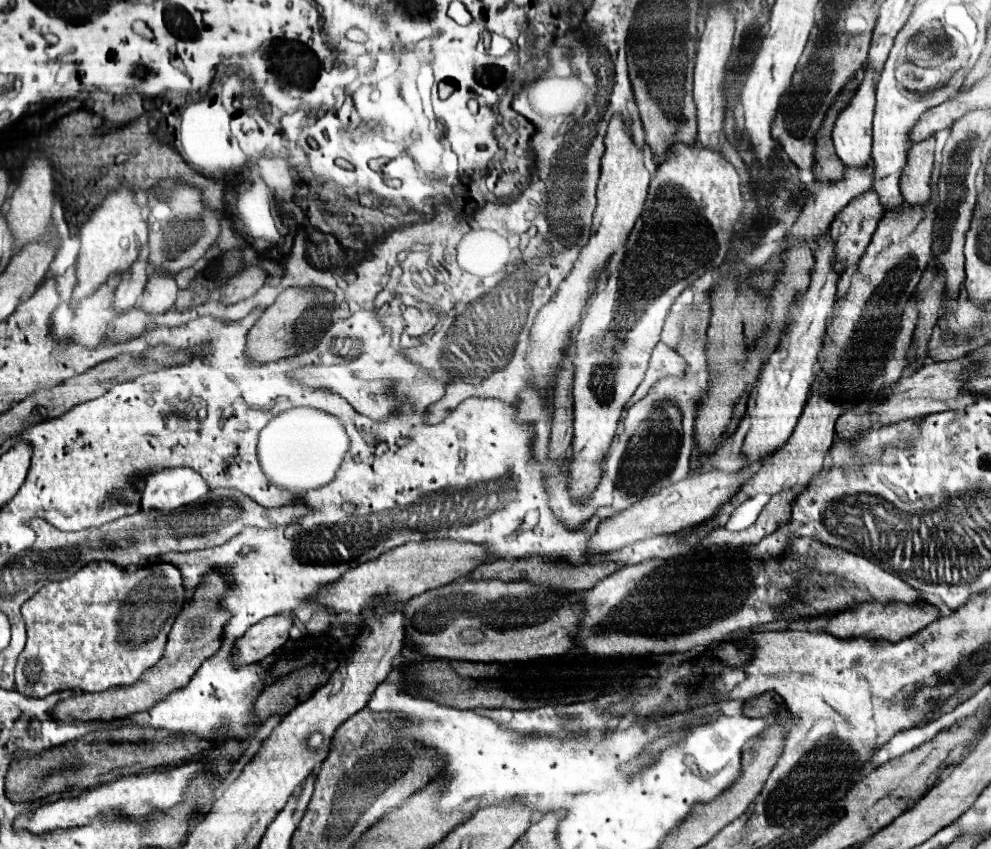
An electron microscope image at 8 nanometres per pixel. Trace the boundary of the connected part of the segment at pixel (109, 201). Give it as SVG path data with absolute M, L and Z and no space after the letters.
M120 187L110 193L102 205L94 211L88 223L80 229L80 253L76 261L78 283L74 287L70 305L76 307L82 299L90 297L100 285L104 285L112 275L124 273L140 257L144 243L148 241L148 223L142 217L142 209L136 203L134 193L128 187Z

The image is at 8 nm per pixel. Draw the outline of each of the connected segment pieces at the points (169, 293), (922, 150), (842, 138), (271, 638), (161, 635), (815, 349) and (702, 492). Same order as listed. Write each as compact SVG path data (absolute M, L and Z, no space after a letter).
M152 273L140 297L140 309L144 309L146 313L162 313L174 305L176 297L178 297L178 287L174 283L174 277Z
M934 137L914 143L912 151L908 151L908 163L904 167L904 175L900 179L900 189L908 205L924 207L932 199L932 165L934 165Z
M866 69L864 81L858 87L856 95L852 97L850 105L836 119L832 139L834 139L834 147L836 147L838 157L842 159L842 163L846 167L860 169L860 167L868 167L868 163L872 161L872 155L870 155L872 153L872 117L874 117L874 103L876 103L874 91L876 91L876 85L872 79L872 69Z
M272 615L262 619L260 623L252 625L240 641L232 647L232 665L234 667L246 667L252 663L260 663L264 657L274 653L278 647L282 647L288 639L288 629L292 625L292 619L288 615Z
M94 561L66 581L44 585L22 605L28 641L16 665L16 689L24 695L46 697L66 689L98 693L110 687L136 683L140 675L160 659L172 623L184 607L184 597L182 577L178 569L168 563L154 563L138 571L122 571L108 561Z
M822 235L816 241L814 259L816 259L816 265L812 271L812 283L808 291L802 295L802 299L798 299L796 307L790 309L792 323L788 325L788 331L782 337L780 347L766 361L762 375L760 375L760 383L756 385L754 397L748 407L750 429L742 445L742 457L746 459L746 467L766 459L790 439L800 419L800 413L806 407L808 389L816 377L818 353L822 349L820 345L824 343L826 317L832 313L832 303L836 299L836 283L838 283L838 275L832 269L834 247L832 247L830 235Z
M718 469L704 471L704 473L690 473L686 479L672 483L664 487L658 495L646 497L632 507L612 515L610 519L604 519L598 523L594 535L588 541L588 553L590 555L606 555L612 551L618 551L626 545L632 545L636 541L648 539L652 535L668 535L678 533L682 529L690 529L694 525L700 525L702 521L710 519L722 503L726 503L746 481L746 473L724 473Z

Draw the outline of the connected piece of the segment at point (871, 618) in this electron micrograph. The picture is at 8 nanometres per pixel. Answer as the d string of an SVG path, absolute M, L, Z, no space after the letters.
M862 603L856 609L836 613L828 625L826 631L834 637L846 637L846 639L874 639L874 641L890 641L898 643L900 639L906 639L918 631L922 631L926 625L938 619L938 609L930 603L918 603L918 605L904 605L904 603L890 603L882 607L880 603Z

